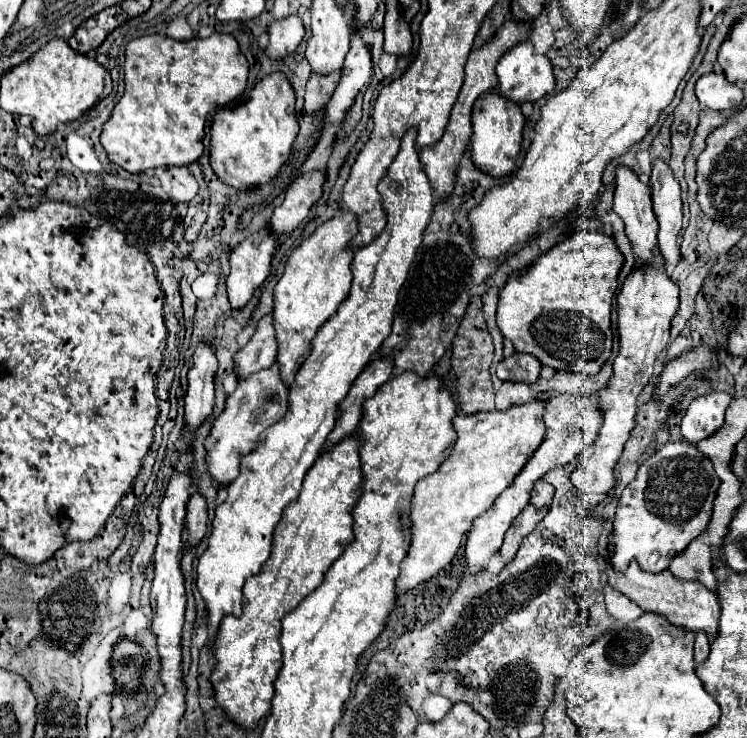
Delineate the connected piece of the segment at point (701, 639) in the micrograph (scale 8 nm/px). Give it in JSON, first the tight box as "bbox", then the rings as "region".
{"bbox":[695,633,709,663],"region":[[[697,633],[695,637],[695,663],[703,663],[709,655],[709,639],[705,633]]]}

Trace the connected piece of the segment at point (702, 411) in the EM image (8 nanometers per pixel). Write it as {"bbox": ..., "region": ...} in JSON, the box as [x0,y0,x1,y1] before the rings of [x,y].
{"bbox":[681,391,731,443],"region":[[[713,391],[709,395],[691,401],[689,409],[681,419],[681,433],[687,443],[699,443],[711,437],[725,425],[725,411],[731,403],[731,395],[723,391]]]}

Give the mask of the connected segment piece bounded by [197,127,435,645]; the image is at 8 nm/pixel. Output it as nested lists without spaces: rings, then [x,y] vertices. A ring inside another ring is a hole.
[[[411,127],[403,135],[401,149],[379,183],[387,225],[377,239],[355,249],[351,293],[317,331],[313,351],[291,383],[287,415],[261,433],[257,449],[243,457],[239,477],[227,487],[227,499],[215,509],[209,547],[197,565],[197,587],[207,605],[209,625],[213,625],[209,645],[213,645],[219,621],[227,613],[241,613],[245,579],[257,575],[271,557],[275,525],[281,521],[285,507],[299,497],[305,473],[313,467],[329,433],[335,429],[339,403],[391,333],[399,289],[407,281],[435,207],[435,195],[427,173],[423,173],[415,137],[417,129]]]

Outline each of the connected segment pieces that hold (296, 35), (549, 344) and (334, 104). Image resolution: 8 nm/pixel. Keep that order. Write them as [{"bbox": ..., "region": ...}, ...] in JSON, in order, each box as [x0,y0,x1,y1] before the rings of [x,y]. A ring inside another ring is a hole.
[{"bbox":[265,15,305,59],"region":[[[295,15],[273,21],[269,25],[269,45],[267,45],[265,53],[271,59],[281,59],[281,57],[285,57],[297,49],[303,35],[305,35],[303,21]]]},{"bbox":[497,230,623,385],"region":[[[581,230],[539,255],[525,271],[511,275],[499,293],[497,325],[519,353],[497,365],[497,377],[531,385],[539,377],[541,363],[555,371],[599,373],[611,355],[611,303],[621,265],[623,255],[613,237]]]},{"bbox":[323,25,371,125],"region":[[[353,25],[351,49],[345,57],[341,81],[329,105],[325,107],[325,117],[323,117],[325,125],[341,125],[345,121],[347,113],[351,111],[351,105],[355,103],[357,93],[369,83],[369,79],[371,79],[371,55],[367,45],[363,43],[361,33],[355,33]]]}]

